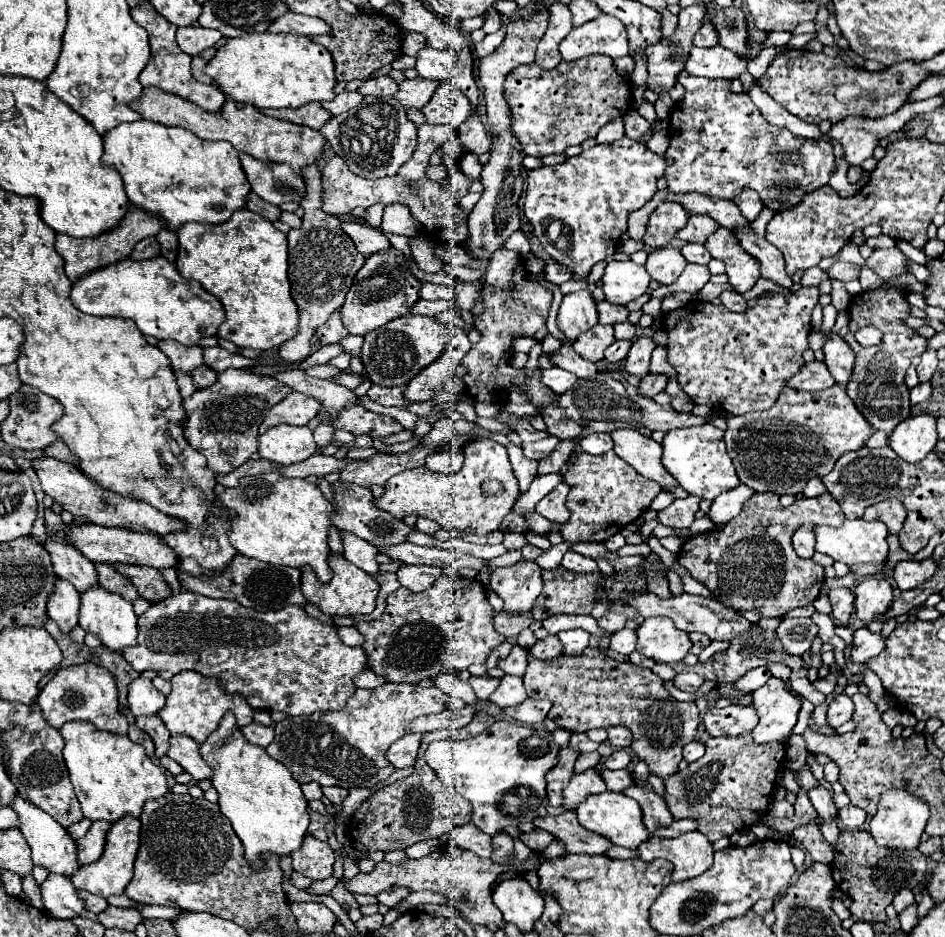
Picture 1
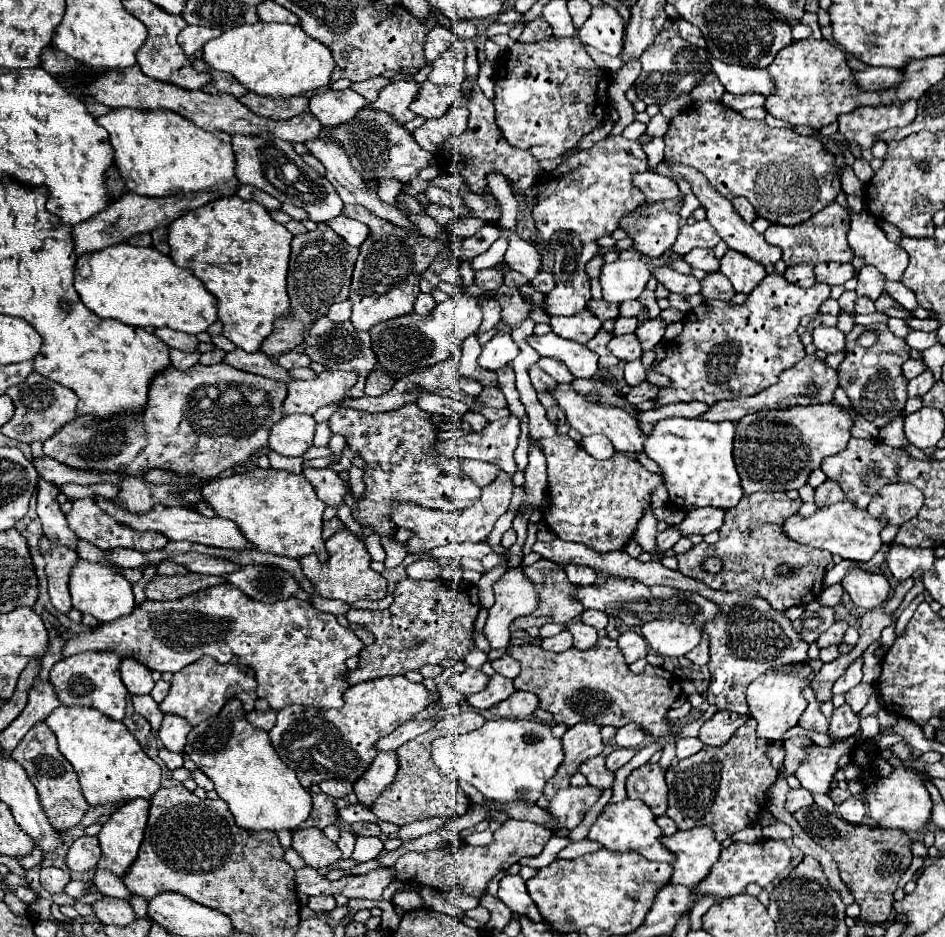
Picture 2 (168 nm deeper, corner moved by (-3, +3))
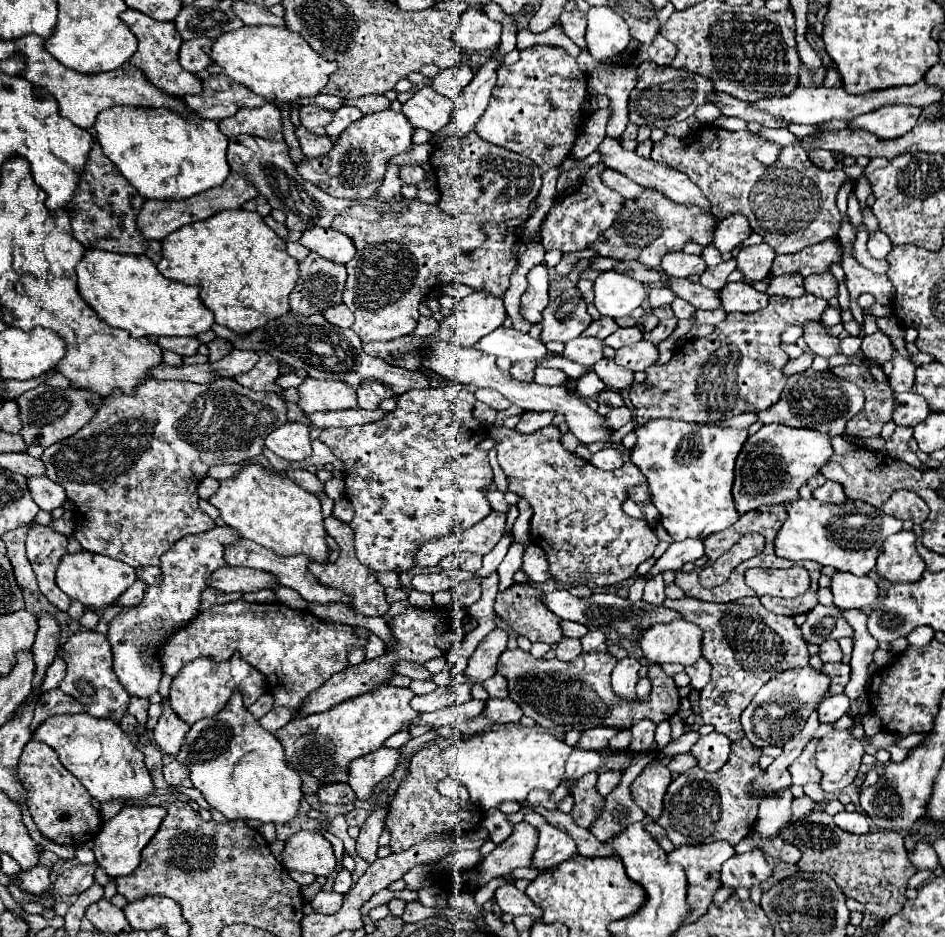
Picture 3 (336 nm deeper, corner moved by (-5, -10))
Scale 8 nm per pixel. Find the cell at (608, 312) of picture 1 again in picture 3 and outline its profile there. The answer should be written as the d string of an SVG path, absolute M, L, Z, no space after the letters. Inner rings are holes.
M602 316L600 320L594 320L586 330L584 330L584 336L596 336L600 340L608 338L612 332L616 332L620 326L616 324L616 320L608 318L608 316Z

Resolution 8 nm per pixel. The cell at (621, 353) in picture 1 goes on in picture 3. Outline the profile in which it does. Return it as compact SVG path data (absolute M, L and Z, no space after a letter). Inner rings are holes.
M638 342L632 346L624 346L616 350L614 362L626 370L638 372L638 370L646 370L648 366L652 366L658 360L658 350L656 346L652 346L650 342Z

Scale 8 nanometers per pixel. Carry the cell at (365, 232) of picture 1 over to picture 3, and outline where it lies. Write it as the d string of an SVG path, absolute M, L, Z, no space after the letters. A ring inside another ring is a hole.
M312 228L312 230L302 234L300 244L304 244L308 250L312 250L328 260L342 262L342 264L350 262L352 256L356 254L354 242L346 234L332 230L332 228L328 228L328 230Z

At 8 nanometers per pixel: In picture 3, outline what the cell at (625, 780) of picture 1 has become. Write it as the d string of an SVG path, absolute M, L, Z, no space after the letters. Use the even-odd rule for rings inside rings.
M576 750L570 754L568 762L566 762L566 780L580 780L582 776L590 774L590 772L598 772L602 766L602 758L600 754L592 754L592 752L582 752Z

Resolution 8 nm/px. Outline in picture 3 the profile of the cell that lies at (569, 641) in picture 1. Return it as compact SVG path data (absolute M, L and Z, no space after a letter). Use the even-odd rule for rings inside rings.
M590 630L580 642L582 642L584 652L594 652L594 650L598 650L598 646L604 642L604 634L602 634L600 630Z

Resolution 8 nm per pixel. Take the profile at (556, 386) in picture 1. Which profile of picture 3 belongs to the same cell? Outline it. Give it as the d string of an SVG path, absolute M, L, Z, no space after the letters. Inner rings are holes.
M538 366L534 370L534 382L536 384L546 384L546 386L562 386L566 384L568 376L562 370L552 370L552 368L542 368Z

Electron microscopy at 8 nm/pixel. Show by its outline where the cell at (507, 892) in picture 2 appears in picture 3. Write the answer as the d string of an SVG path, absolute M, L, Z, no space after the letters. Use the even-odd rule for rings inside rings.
M504 884L496 890L494 894L498 906L502 912L508 912L512 916L520 916L520 914L526 914L526 916L532 916L536 920L542 918L542 910L524 894L520 892L514 884Z

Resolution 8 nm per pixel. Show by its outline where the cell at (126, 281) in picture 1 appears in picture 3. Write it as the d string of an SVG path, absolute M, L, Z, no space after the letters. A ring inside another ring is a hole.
M88 250L76 266L78 292L108 326L128 330L134 338L198 336L214 324L214 314L202 304L198 286L164 278L148 256L126 256L106 250Z

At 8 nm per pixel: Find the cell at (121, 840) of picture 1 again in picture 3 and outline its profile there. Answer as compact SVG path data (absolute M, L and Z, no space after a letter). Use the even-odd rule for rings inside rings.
M126 806L112 820L108 820L100 834L94 838L96 862L106 870L110 878L130 876L140 864L140 852L156 834L166 810L162 806Z

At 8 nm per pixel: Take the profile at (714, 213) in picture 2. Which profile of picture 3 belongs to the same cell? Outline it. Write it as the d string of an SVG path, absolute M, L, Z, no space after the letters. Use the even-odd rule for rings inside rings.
M606 138L606 140L600 144L598 150L602 152L602 162L604 162L608 168L612 168L612 170L616 170L616 172L628 176L630 180L638 182L640 186L650 188L650 190L656 190L656 192L664 194L666 198L670 198L672 202L678 202L678 204L694 204L694 206L698 206L700 210L704 210L706 214L712 214L712 204L708 202L708 198L706 198L706 196L700 192L700 188L698 188L686 174L682 174L680 170L674 170L674 168L664 166L664 164L660 164L660 162L654 162L652 158L642 158L642 156L638 156L636 152L628 152L628 150L624 150L624 148L620 146L618 140L610 140L610 138Z

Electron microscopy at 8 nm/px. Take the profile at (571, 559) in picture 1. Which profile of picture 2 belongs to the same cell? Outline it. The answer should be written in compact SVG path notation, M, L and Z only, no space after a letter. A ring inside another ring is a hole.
M566 565L566 575L574 585L592 585L596 581L596 571L582 565Z

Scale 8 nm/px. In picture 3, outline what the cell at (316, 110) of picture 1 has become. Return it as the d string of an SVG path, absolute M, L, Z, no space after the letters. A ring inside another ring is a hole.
M274 102L260 108L240 108L234 116L220 120L218 126L226 136L250 134L266 140L284 140L282 110Z

